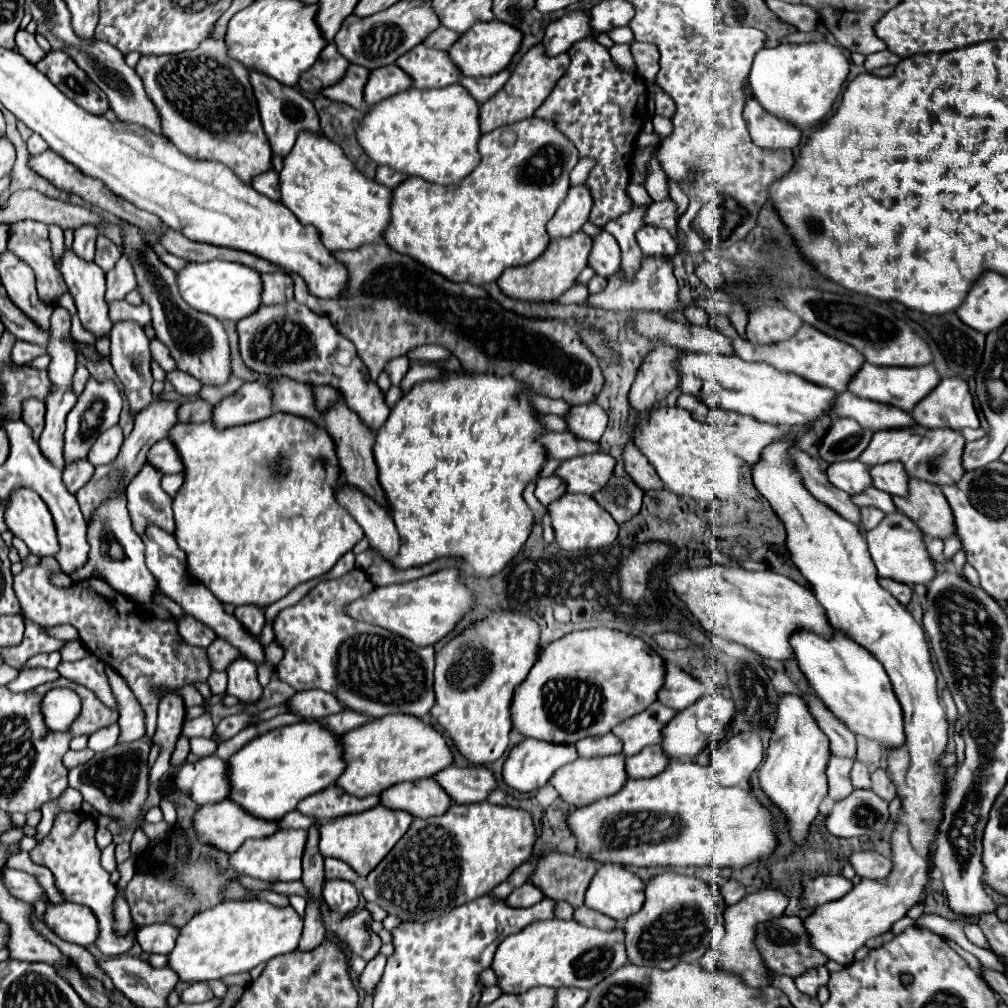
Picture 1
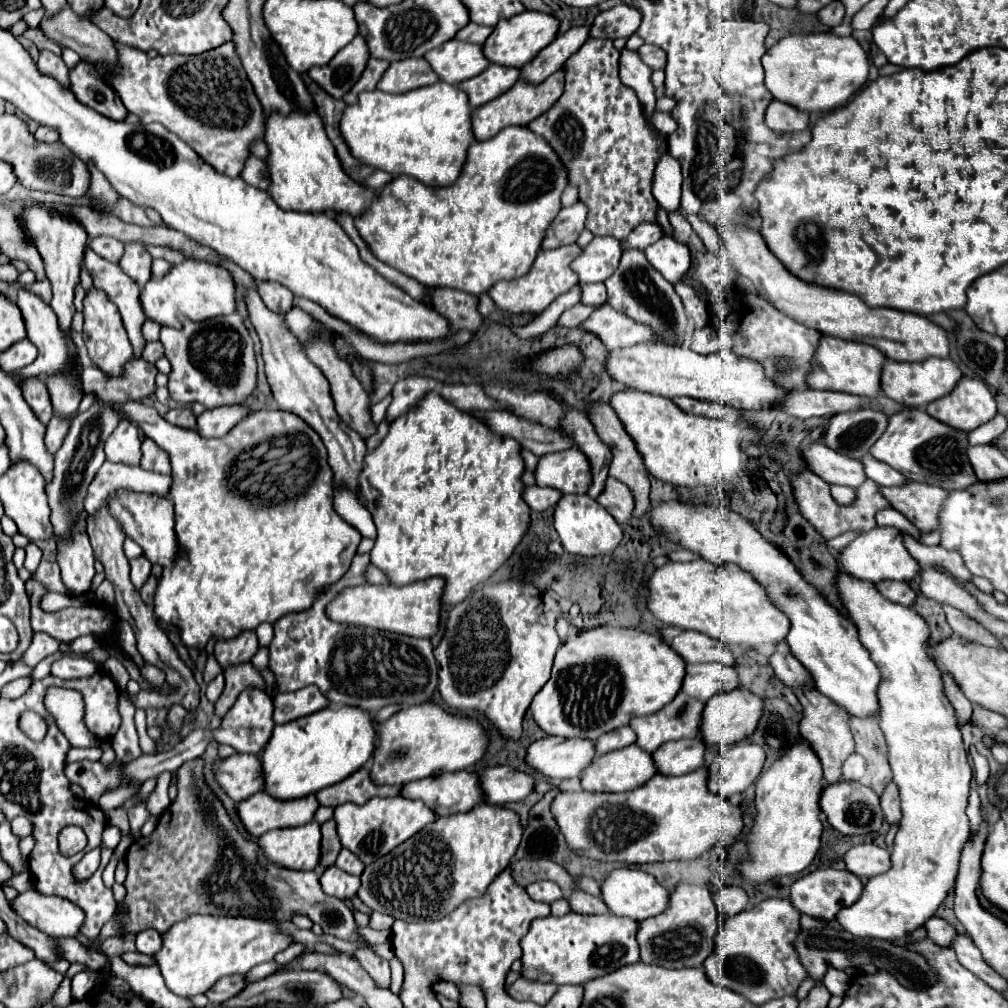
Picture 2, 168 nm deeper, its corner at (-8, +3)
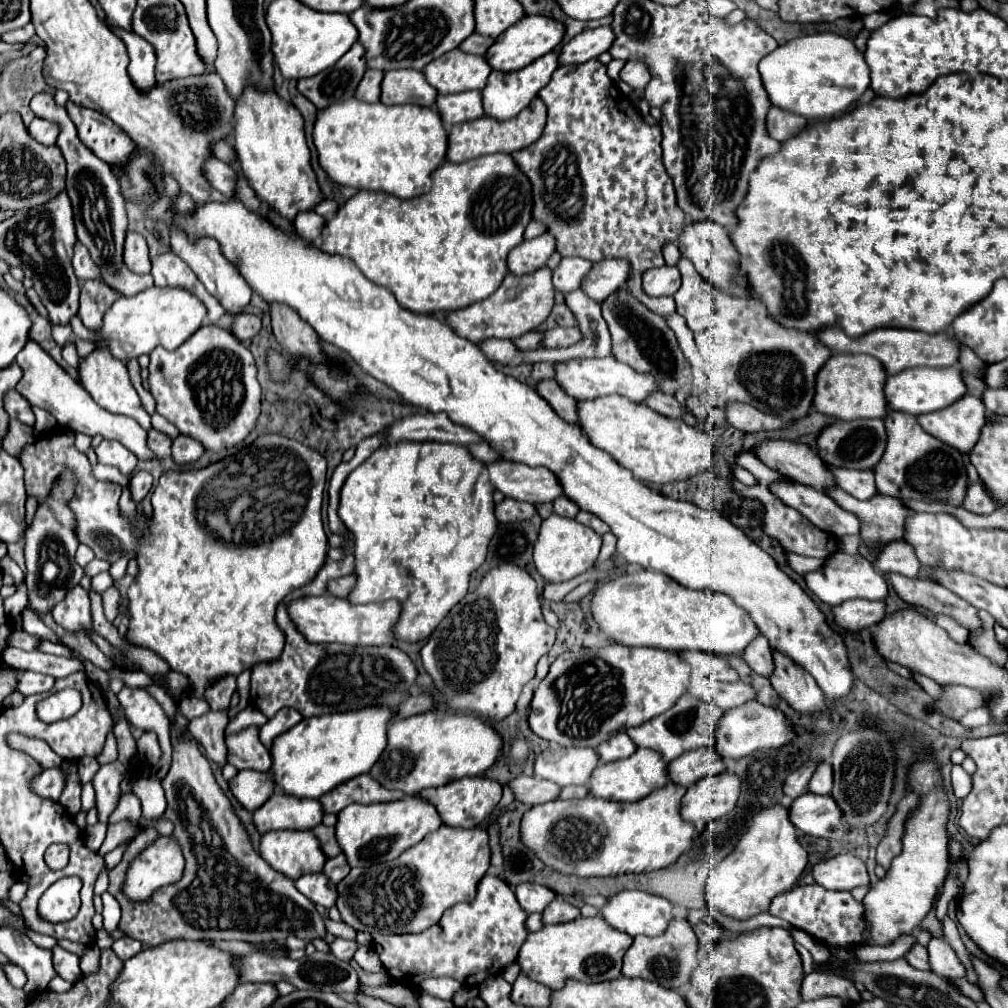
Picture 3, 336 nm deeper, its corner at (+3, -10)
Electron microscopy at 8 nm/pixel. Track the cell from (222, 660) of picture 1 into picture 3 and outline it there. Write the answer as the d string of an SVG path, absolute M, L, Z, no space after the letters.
M207 711L201 717L189 721L189 733L205 747L205 753L219 767L227 765L227 749L225 749L225 731L227 727L227 711Z

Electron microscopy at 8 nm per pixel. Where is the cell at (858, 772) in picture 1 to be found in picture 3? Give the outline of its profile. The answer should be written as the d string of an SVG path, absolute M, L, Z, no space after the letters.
M823 761L817 765L811 781L809 781L809 791L817 793L817 795L827 795L833 787L833 769L831 763Z

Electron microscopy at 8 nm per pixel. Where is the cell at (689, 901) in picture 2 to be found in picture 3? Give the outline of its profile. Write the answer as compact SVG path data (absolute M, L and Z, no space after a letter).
M675 917L673 925L669 925L669 929L663 935L659 937L639 935L633 939L633 945L623 957L623 975L629 979L633 977L649 979L667 989L685 989L689 985L691 971L699 965L697 949L699 945L697 945L693 927L683 917Z

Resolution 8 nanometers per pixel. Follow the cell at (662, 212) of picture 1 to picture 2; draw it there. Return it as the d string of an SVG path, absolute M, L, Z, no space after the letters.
M640 224L636 226L636 230L626 238L626 242L622 242L622 246L630 246L630 248L638 248L644 250L648 244L654 244L656 240L660 240L664 236L662 226L656 224Z

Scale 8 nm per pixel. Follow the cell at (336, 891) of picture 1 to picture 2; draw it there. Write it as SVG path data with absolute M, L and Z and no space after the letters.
M330 866L320 876L320 884L328 896L336 896L340 900L352 900L360 888L360 878L344 872L336 866Z

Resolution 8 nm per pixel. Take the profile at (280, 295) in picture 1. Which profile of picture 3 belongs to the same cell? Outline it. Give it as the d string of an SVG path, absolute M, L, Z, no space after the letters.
M237 315L229 327L229 331L239 339L247 341L253 335L257 335L261 329L261 319L257 315Z

